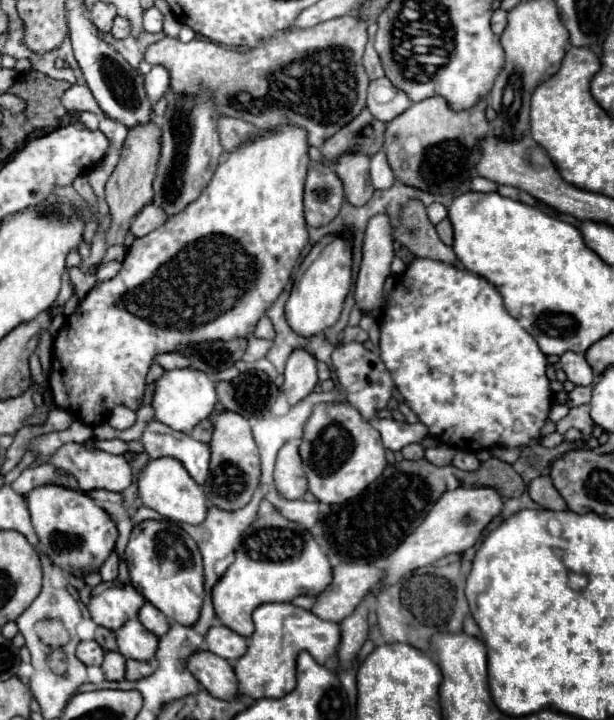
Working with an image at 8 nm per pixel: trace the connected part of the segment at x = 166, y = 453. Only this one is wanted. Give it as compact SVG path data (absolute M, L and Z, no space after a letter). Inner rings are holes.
M150 421L142 433L142 443L146 453L156 457L174 457L178 459L190 473L196 483L204 483L208 477L210 449L206 443L192 439L186 433L174 431L160 421Z

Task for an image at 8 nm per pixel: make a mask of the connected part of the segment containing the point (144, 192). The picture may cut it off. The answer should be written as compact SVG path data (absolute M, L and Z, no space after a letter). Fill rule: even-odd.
M148 123L128 131L124 149L120 153L120 161L106 183L106 203L110 207L110 227L104 233L108 245L124 245L126 231L130 227L130 219L148 203L152 201L152 181L156 173L156 163L160 157L160 143L158 143L158 125Z

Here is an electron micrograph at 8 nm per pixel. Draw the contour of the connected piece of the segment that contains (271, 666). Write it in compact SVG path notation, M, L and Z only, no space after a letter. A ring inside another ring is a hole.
M264 603L254 609L254 633L248 637L248 651L234 661L234 673L240 693L256 697L284 697L292 685L296 685L296 653L308 649L316 661L326 663L338 649L340 625L332 621L320 621L312 611L294 607L290 603Z

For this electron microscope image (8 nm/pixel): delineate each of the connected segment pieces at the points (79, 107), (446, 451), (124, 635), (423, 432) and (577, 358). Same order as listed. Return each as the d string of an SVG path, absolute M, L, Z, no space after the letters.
M72 85L64 95L62 95L62 105L68 111L92 111L96 115L100 115L100 107L94 99L94 95L90 93L90 89L86 85Z
M448 445L432 447L432 449L426 449L424 459L426 459L426 461L430 461L430 463L434 463L434 465L444 467L444 465L450 465L450 463L452 463L452 453L454 453L454 449L452 449L452 447L448 447Z
M128 619L120 629L116 629L116 643L118 651L126 659L138 659L138 661L150 661L156 655L156 641L158 637L144 629L138 619Z
M378 419L376 429L382 435L384 447L392 451L400 451L402 447L410 443L420 443L428 435L428 429L420 423L412 425L412 423L402 423L396 419Z
M564 353L560 357L560 363L562 363L562 369L564 373L568 375L568 379L574 383L574 385L590 385L592 379L594 379L594 371L592 367L588 365L586 357L580 355L580 353Z

